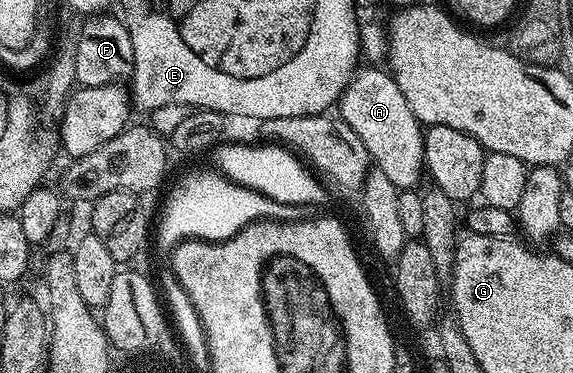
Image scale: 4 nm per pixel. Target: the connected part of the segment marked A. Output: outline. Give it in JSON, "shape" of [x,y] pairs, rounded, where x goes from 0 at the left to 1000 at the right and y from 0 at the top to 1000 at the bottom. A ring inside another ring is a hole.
{"shape":[[[628,177],[623,180],[614,214],[602,231],[600,249],[593,255],[590,271],[590,308],[595,322],[632,370],[632,391],[639,391],[642,426],[688,499],[700,509],[719,509],[728,501],[733,469],[742,469],[740,445],[740,359],[726,308],[716,295],[709,263],[702,255],[702,241],[695,241],[695,220],[688,220],[684,196],[663,177]]]}

